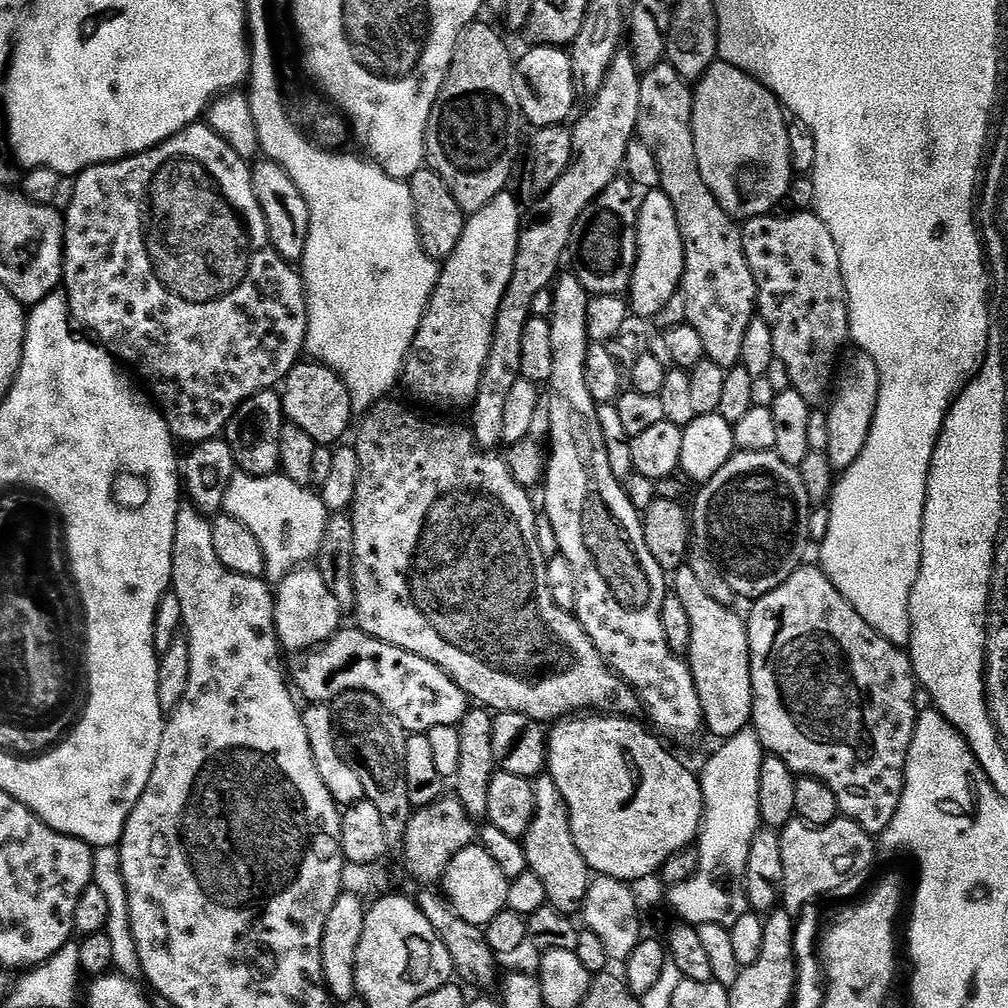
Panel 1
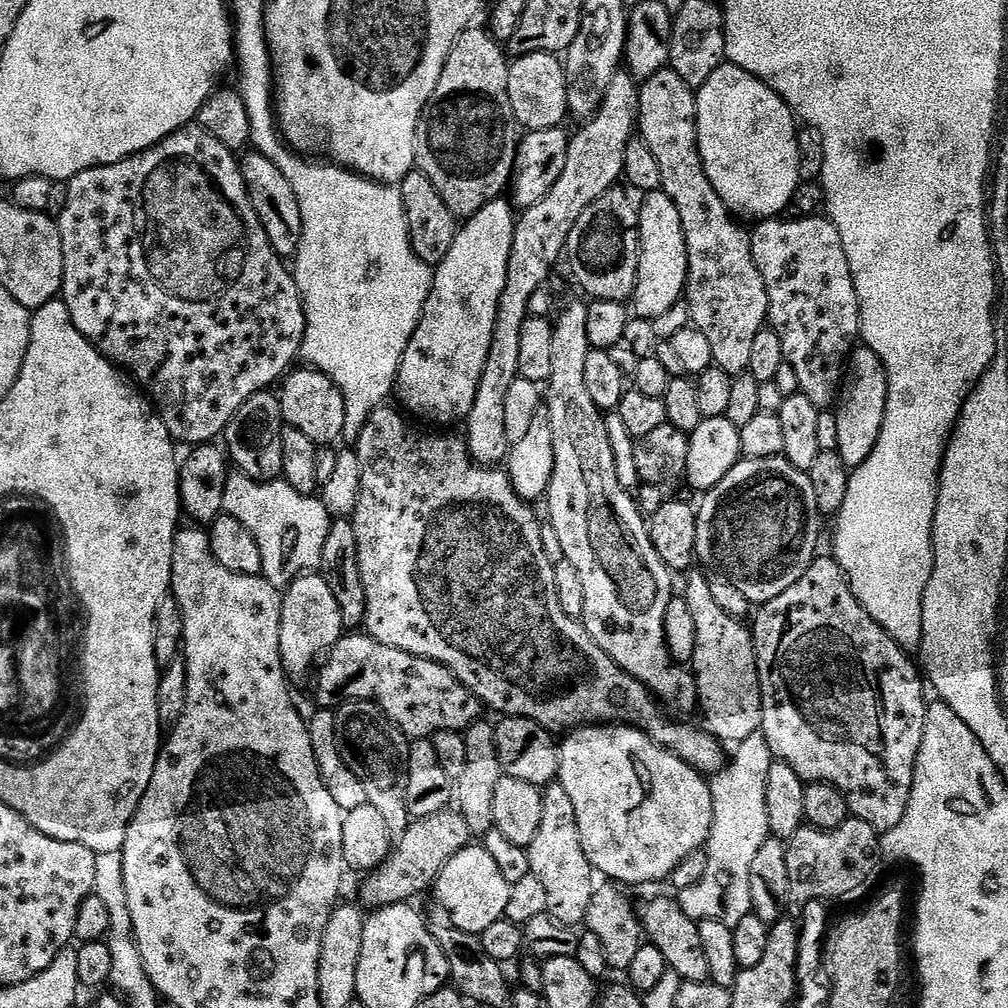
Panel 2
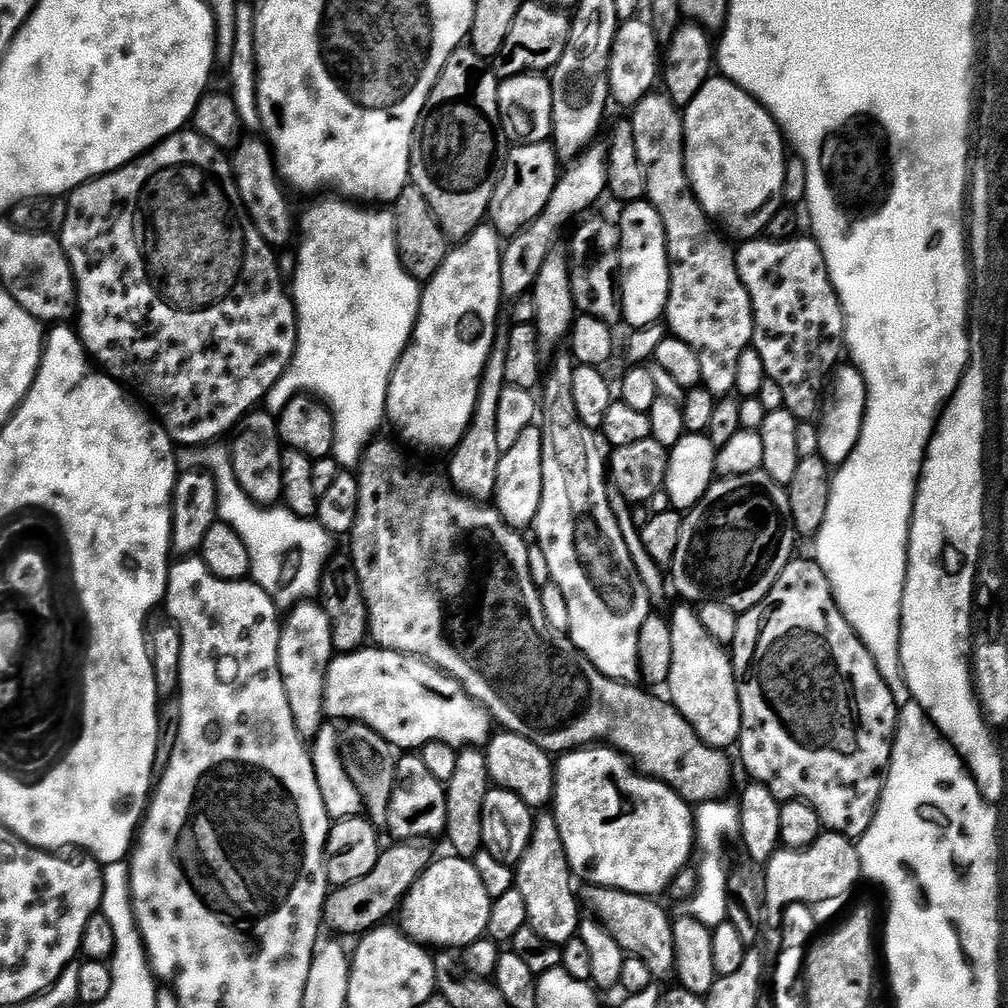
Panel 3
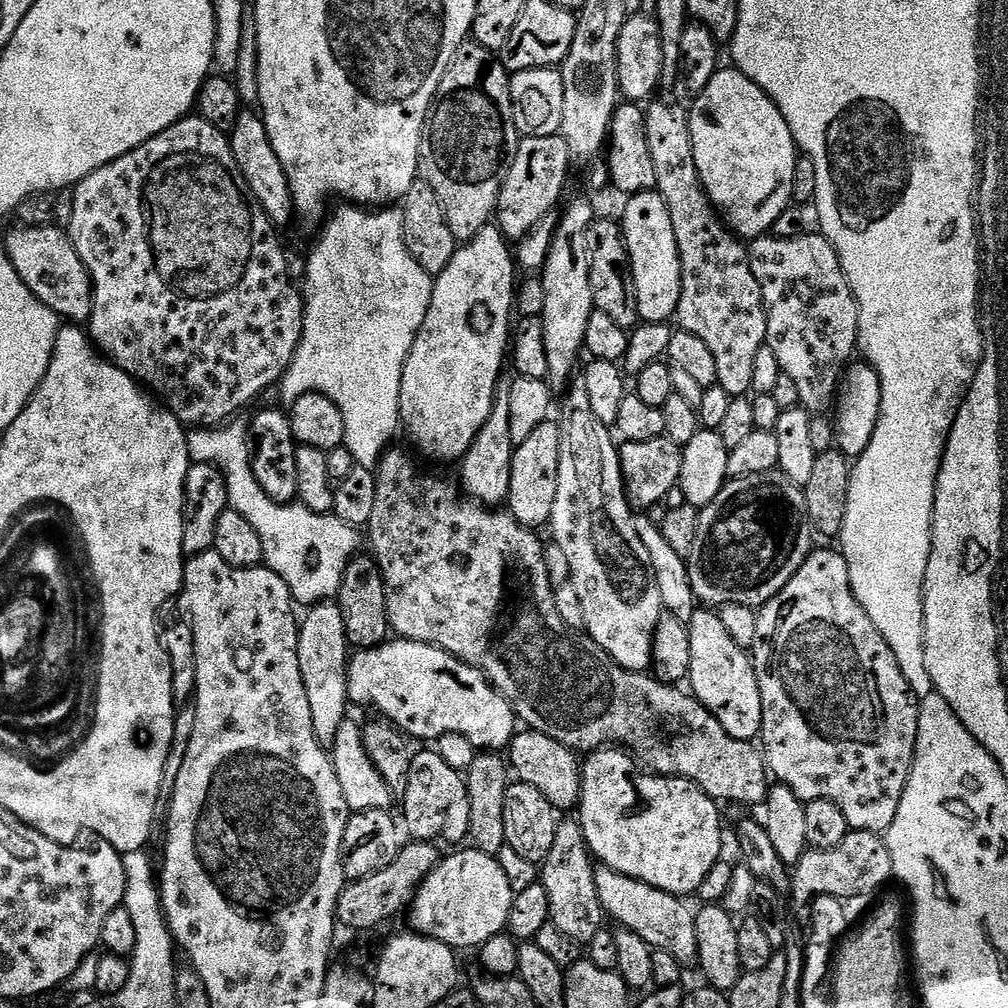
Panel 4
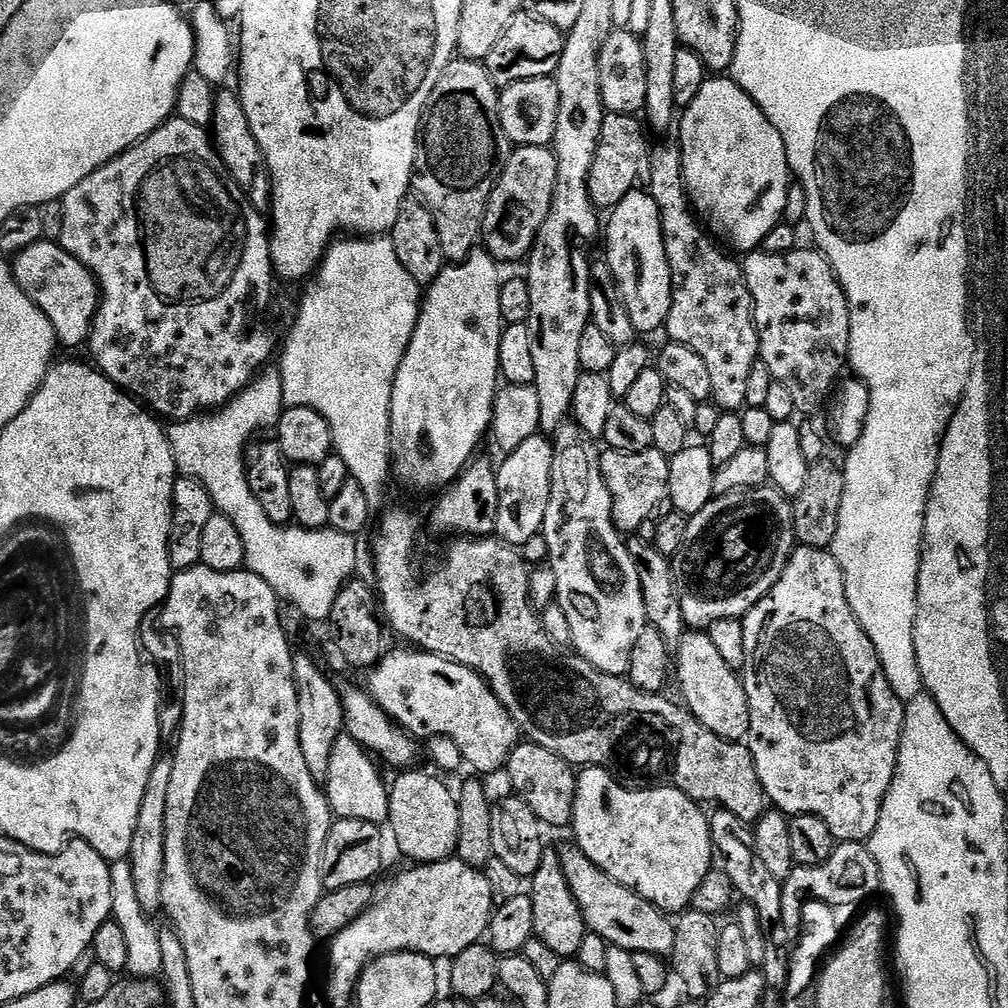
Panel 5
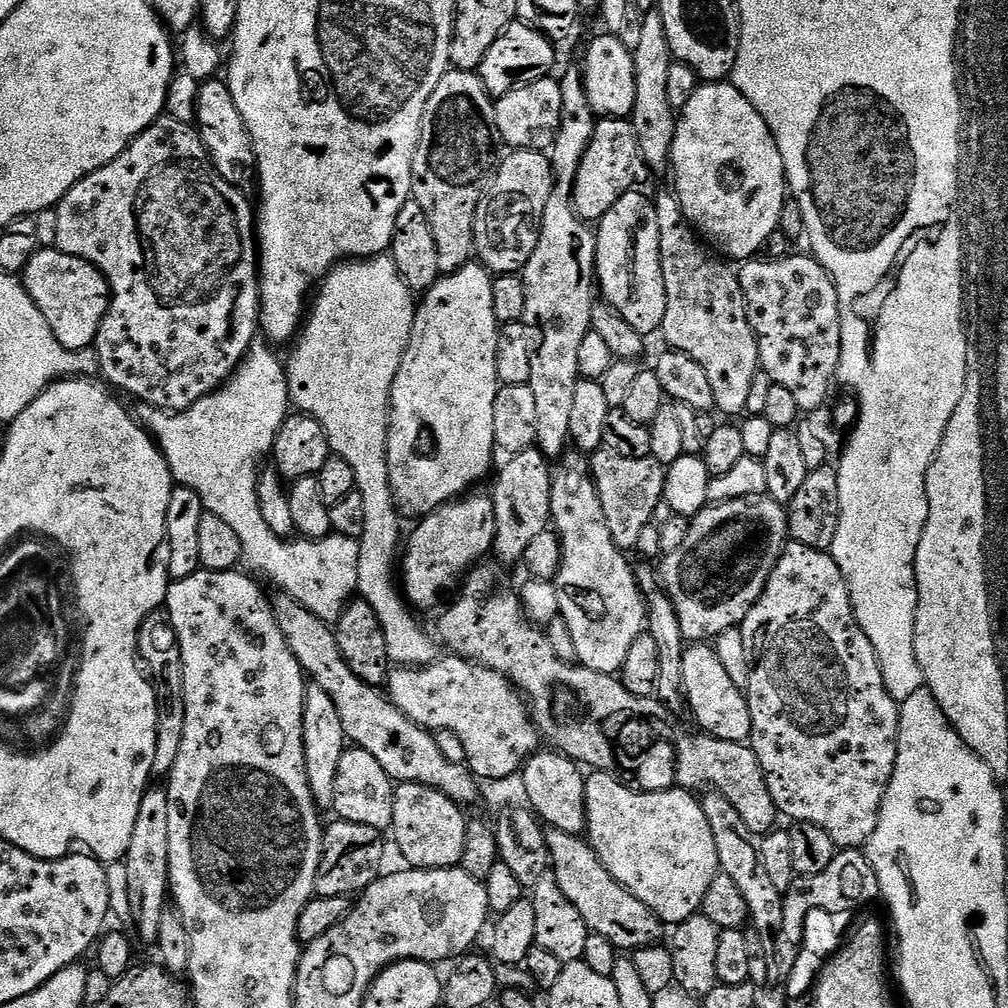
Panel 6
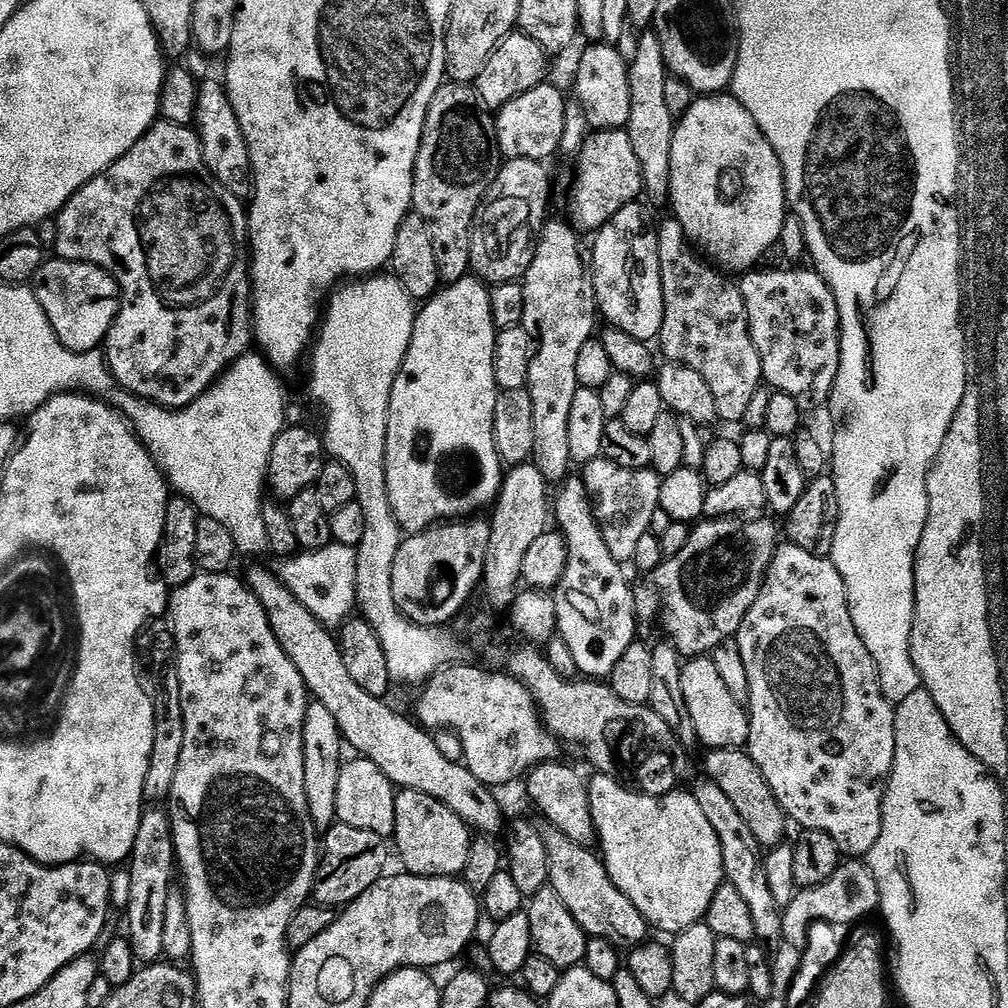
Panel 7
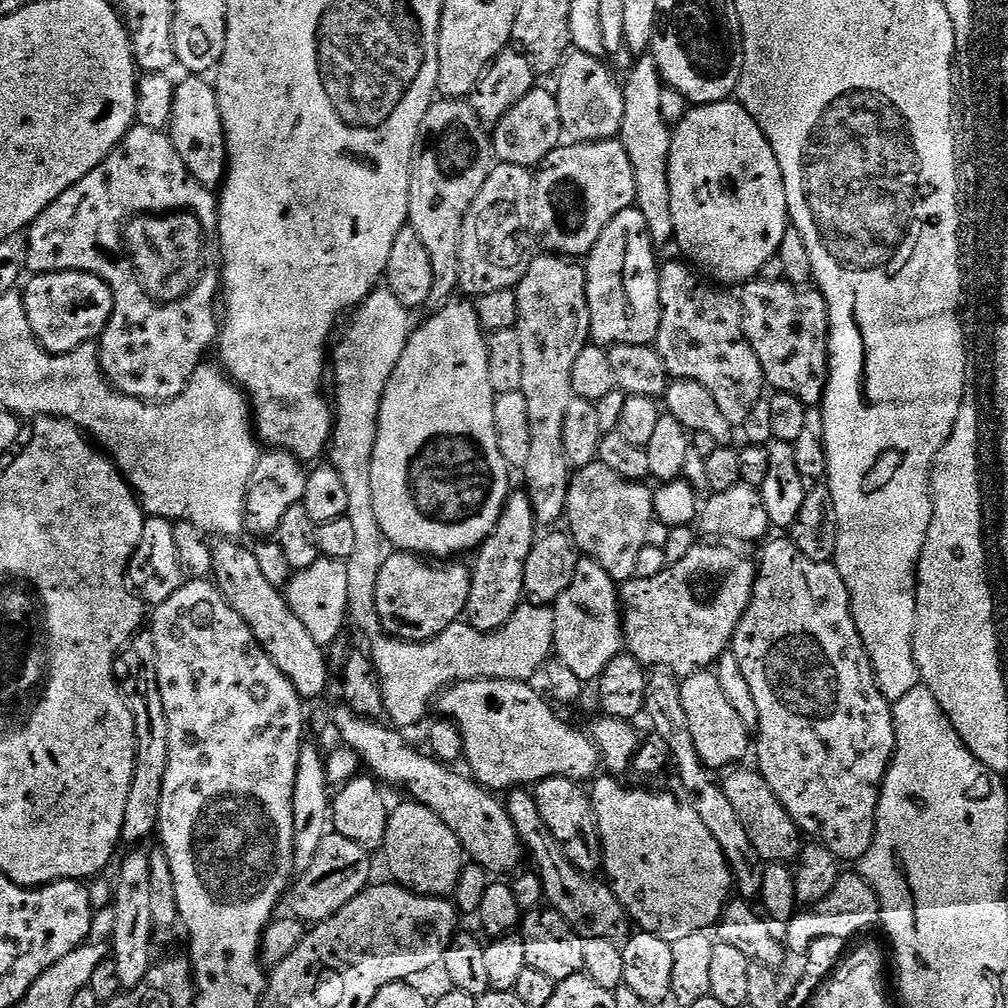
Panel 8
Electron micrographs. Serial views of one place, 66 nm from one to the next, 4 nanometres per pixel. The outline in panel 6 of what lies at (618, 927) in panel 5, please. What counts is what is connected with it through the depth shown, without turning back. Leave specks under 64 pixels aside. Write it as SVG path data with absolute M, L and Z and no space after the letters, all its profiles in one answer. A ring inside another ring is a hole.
M546 826L545 843L550 854L550 870L564 896L580 912L591 933L604 936L622 952L634 952L655 945L664 930L663 923L644 903L623 888L607 871L594 849L583 837Z

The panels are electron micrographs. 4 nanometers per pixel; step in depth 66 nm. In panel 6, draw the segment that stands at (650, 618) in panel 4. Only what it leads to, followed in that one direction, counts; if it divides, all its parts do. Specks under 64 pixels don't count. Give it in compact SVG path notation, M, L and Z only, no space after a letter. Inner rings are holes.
M580 459L583 460L570 461L564 473L557 475L552 482L551 523L555 531L562 534L563 545L563 560L554 583L560 603L559 615L576 647L575 659L590 670L607 673L623 662L626 650L630 650L630 646L634 646L634 642L645 631L646 597L636 582L633 565L628 565L628 556L615 544L607 529L599 490L589 471L589 461ZM579 528L592 528L588 536L592 544L580 544L584 536L576 532ZM576 580L580 580L580 596L584 596L584 600L588 600L588 588L592 588L592 580L596 580L596 588L604 588L604 591L596 592L596 604L584 604L584 608L572 616L572 608L568 608L568 604L572 604L572 596L576 596ZM600 596L608 598L607 604L615 601L615 611L607 608L608 612L604 612L604 600L600 600ZM588 608L596 608L596 612L588 612Z

